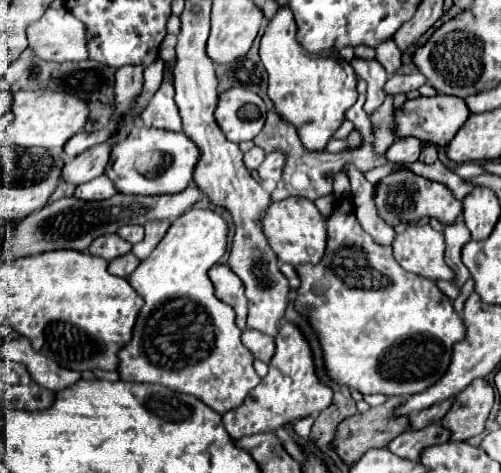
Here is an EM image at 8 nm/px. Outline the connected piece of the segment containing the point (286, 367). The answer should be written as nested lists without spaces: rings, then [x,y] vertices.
[[[285,323],[275,337],[275,355],[269,361],[269,373],[263,381],[247,395],[245,403],[223,415],[223,427],[231,435],[231,439],[239,439],[255,433],[271,433],[287,423],[293,423],[303,417],[319,415],[333,401],[331,387],[323,385],[313,367],[311,349],[307,339],[293,323]]]

